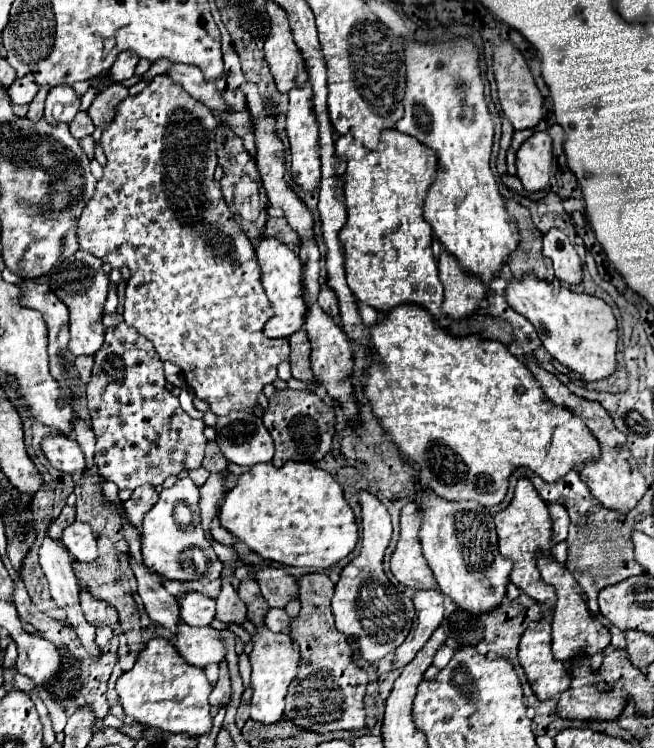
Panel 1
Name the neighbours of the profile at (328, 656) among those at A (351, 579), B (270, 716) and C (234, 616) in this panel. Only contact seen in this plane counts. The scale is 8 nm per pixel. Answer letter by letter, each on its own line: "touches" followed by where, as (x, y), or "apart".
A: touches (333, 616)
B: touches (296, 673)
C: apart

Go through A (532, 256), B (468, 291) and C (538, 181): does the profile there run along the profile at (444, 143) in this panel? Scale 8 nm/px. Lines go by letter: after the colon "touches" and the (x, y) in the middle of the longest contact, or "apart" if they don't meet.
A: touches (516, 228)
B: touches (463, 268)
C: apart

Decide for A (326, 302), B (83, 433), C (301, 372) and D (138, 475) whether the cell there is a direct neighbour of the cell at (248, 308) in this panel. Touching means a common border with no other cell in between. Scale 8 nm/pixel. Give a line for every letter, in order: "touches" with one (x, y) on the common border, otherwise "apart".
A: apart
B: apart
C: touches (289, 348)
D: touches (146, 338)

